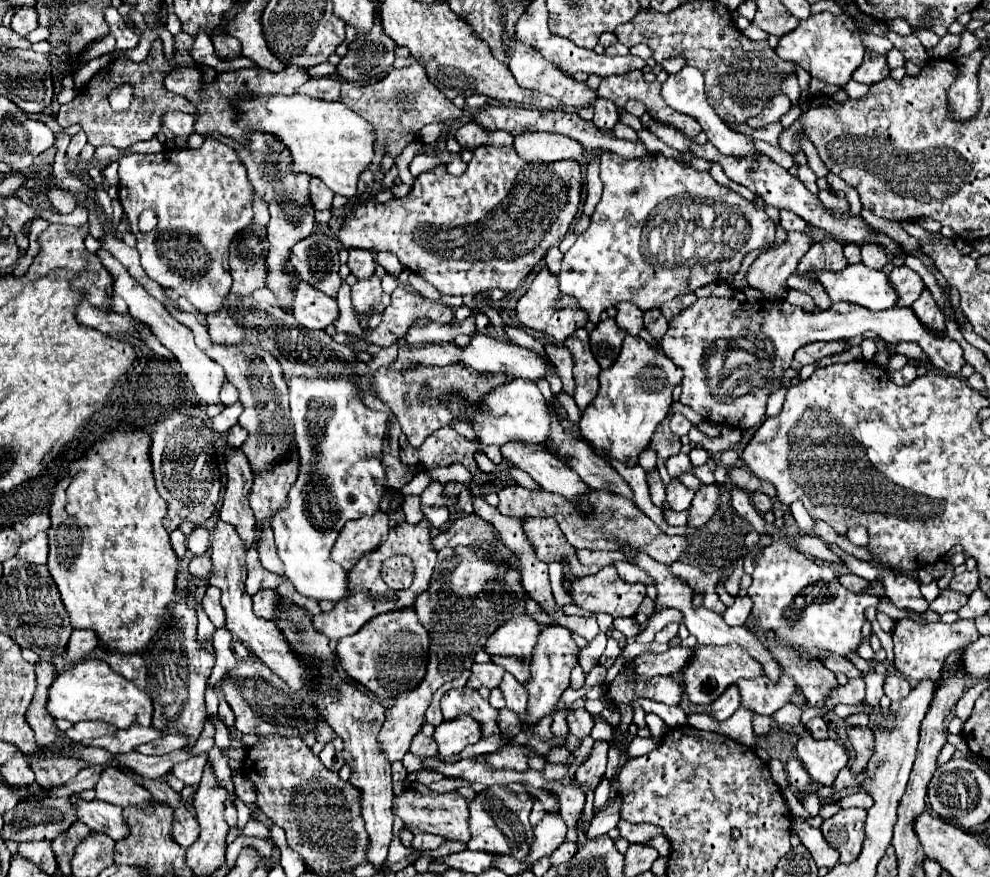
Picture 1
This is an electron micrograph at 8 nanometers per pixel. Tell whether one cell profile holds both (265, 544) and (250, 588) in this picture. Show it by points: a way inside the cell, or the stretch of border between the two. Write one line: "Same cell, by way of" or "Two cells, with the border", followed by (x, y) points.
Two cells, with the border (258, 543), (259, 560), (261, 566), (269, 570), (269, 572), (274, 572), (279, 576), (284, 576)

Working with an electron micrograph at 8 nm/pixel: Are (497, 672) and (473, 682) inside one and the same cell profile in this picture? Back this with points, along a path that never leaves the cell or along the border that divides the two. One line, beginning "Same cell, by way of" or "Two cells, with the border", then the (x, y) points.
Same cell, by way of (484, 672), (473, 680)

